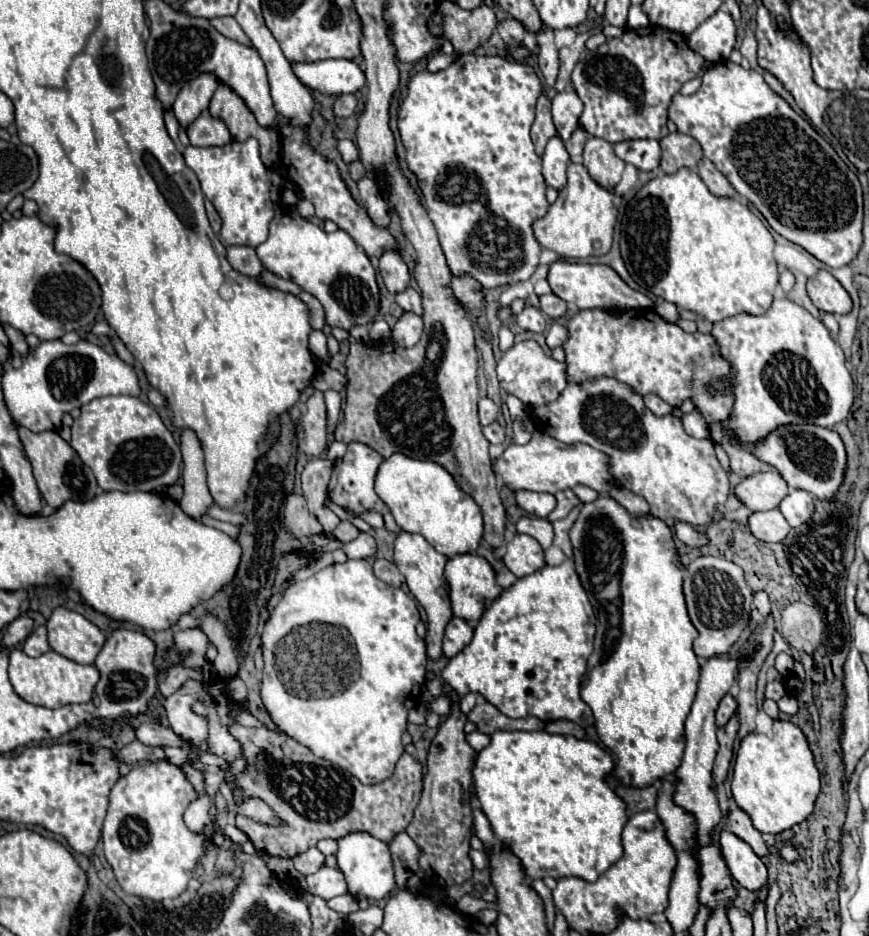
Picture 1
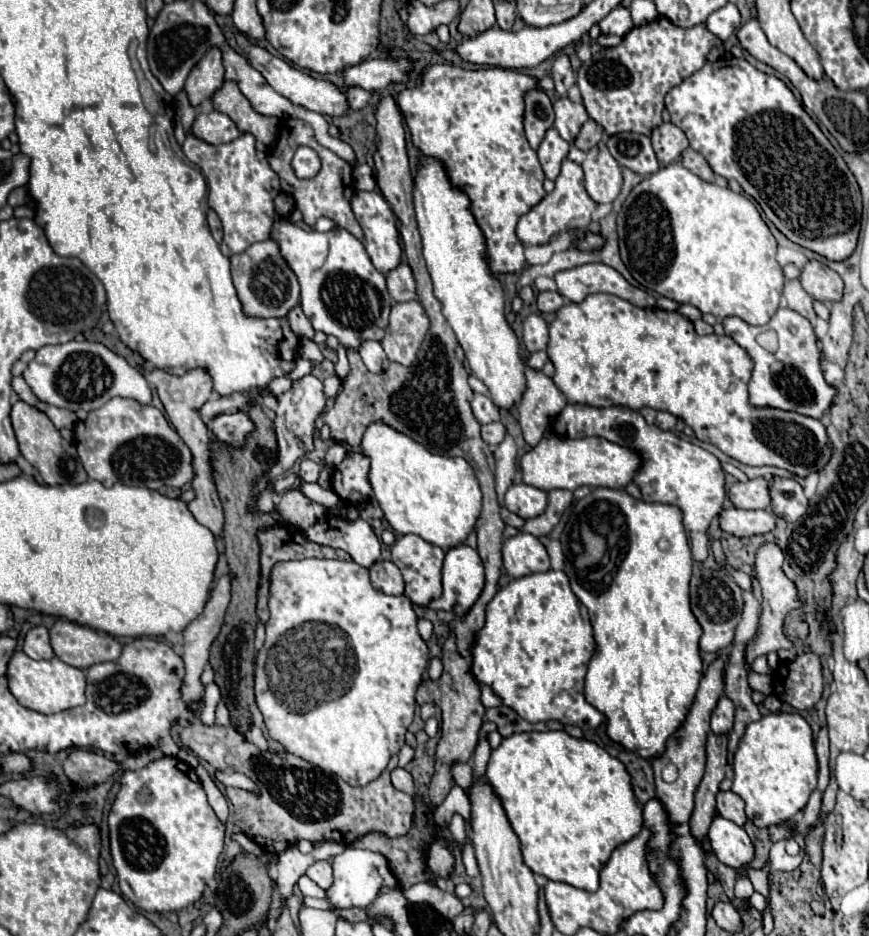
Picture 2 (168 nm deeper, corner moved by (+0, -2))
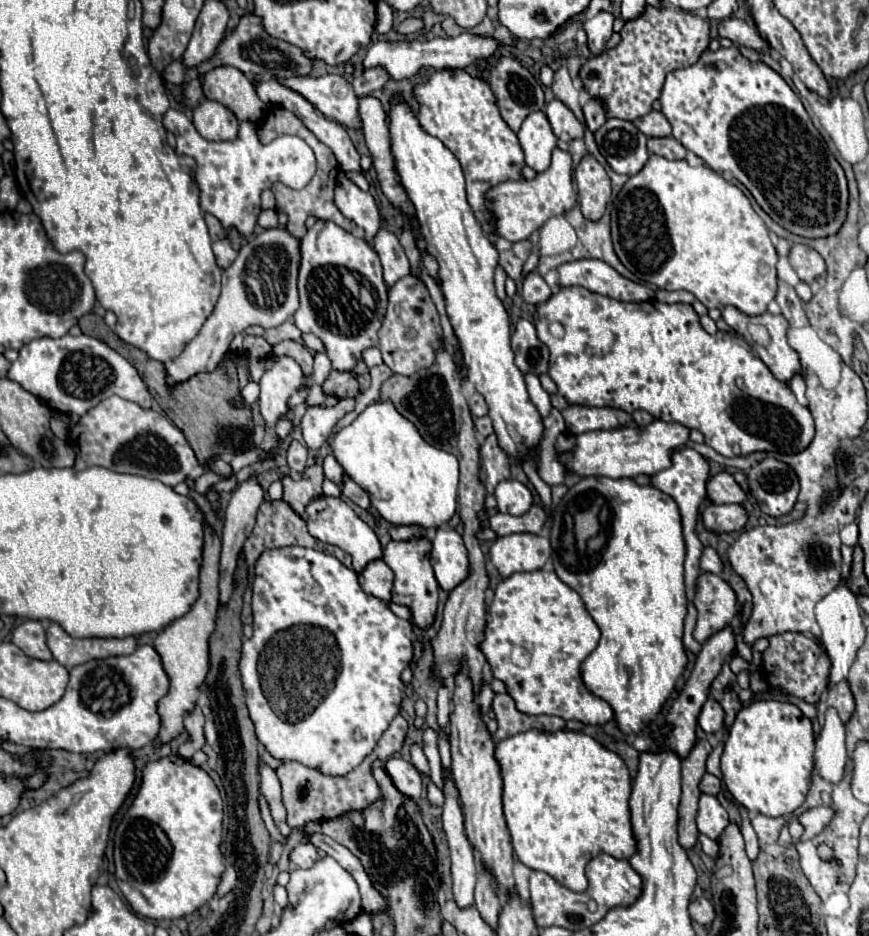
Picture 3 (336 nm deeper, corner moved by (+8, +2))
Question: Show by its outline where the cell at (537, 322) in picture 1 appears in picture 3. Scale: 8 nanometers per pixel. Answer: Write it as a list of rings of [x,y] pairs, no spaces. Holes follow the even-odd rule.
[[[518,320],[512,334],[512,350],[516,354],[516,366],[522,374],[546,374],[548,372],[548,348],[536,336],[536,328],[528,320]]]

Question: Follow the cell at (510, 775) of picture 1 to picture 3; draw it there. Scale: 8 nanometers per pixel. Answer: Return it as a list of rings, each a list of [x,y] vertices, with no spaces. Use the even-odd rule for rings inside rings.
[[[528,730],[496,744],[496,758],[504,778],[504,816],[510,830],[516,858],[532,870],[550,874],[558,884],[582,892],[586,890],[584,866],[598,854],[628,860],[636,854],[636,838],[630,824],[628,798],[632,778],[624,760],[598,744],[584,732]]]

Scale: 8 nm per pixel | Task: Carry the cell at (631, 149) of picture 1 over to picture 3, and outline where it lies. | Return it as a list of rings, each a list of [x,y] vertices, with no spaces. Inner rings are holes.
[[[608,118],[602,128],[594,132],[600,154],[606,158],[610,168],[618,174],[638,174],[646,160],[646,136],[626,120]]]

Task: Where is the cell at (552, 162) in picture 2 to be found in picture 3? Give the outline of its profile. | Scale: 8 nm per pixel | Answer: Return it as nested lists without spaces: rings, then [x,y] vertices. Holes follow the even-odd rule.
[[[542,110],[528,114],[516,136],[520,140],[526,166],[536,172],[546,170],[550,166],[550,154],[558,142],[550,130],[550,122],[546,122],[546,114]]]

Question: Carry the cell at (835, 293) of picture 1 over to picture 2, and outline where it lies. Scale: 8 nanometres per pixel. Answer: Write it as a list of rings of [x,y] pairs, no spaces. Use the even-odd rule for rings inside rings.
[[[810,260],[800,274],[802,288],[818,302],[838,302],[842,298],[844,282],[842,278],[830,270],[826,264],[820,264],[818,260]]]

